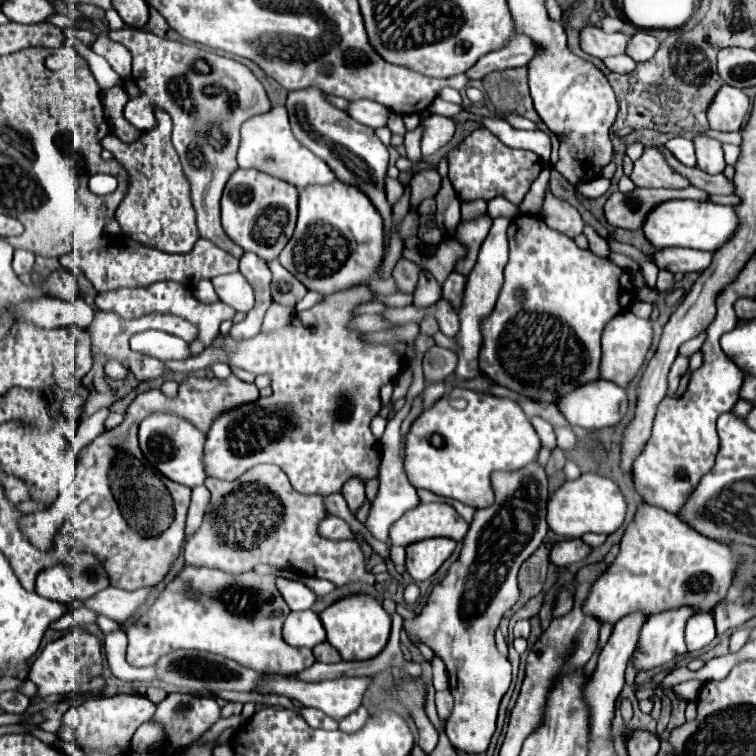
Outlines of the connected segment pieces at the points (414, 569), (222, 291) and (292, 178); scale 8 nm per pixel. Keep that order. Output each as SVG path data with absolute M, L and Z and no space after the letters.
M429 538L407 546L405 568L415 582L431 578L439 566L451 556L455 542L449 538Z
M241 272L217 276L211 282L219 300L233 306L237 312L249 312L253 308L253 290Z
M275 106L269 112L253 116L249 122L243 124L237 162L239 162L239 168L261 170L275 178L287 180L297 188L305 188L309 184L331 184L335 180L335 174L331 172L331 168L295 140L285 106Z

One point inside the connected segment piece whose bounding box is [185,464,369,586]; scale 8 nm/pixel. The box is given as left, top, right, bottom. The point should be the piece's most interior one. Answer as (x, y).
(261, 520)

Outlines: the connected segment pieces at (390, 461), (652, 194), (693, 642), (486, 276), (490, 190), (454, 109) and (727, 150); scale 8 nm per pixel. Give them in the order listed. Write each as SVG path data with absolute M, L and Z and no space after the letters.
M403 412L391 414L387 428L385 428L385 434L381 438L383 462L381 462L381 470L379 470L379 496L375 498L375 506L371 506L369 518L367 518L367 530L381 542L387 542L389 526L395 520L399 520L407 510L411 510L419 504L417 490L407 480L407 474L403 470L403 460L401 460L401 422L403 422L403 416L405 416Z
M635 188L631 194L615 192L605 202L605 220L607 224L623 230L639 230L645 222L645 216L661 202L671 198L691 198L691 200L705 200L707 192L699 188L685 188L685 190L649 190L649 188Z
M697 612L695 616L691 616L687 620L687 628L685 628L685 642L687 642L687 650L695 652L701 650L705 646L709 646L715 638L715 624L713 624L713 616L709 612Z
M499 217L493 220L493 226L491 226L491 232L489 236L485 238L485 242L481 244L481 250L479 250L479 258L477 258L477 264L473 268L473 272L467 276L467 286L465 286L465 298L463 298L463 306L459 310L459 320L461 320L461 330L459 334L455 336L457 344L459 344L459 364L457 364L457 370L455 374L459 378L475 378L479 374L479 366L477 366L477 354L479 354L479 348L481 348L481 318L485 318L495 302L497 302L497 296L499 296L499 290L503 286L503 268L507 264L507 226L511 219L506 217Z
M489 130L471 132L457 148L449 152L449 180L459 200L475 200L475 198L491 200L495 196L503 196L509 202L519 204L541 170L543 162L537 154L505 146Z
M435 98L435 102L429 106L429 112L433 112L433 114L443 114L443 116L453 118L453 116L457 116L457 112L461 112L461 106L451 104L451 102L445 102L445 100L441 100L441 98Z
M724 143L722 144L722 148L724 151L724 158L727 164L731 164L731 166L735 166L739 156L740 156L740 148L734 144Z

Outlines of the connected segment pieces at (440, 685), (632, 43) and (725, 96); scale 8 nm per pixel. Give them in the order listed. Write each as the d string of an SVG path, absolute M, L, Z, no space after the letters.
M435 658L435 662L433 662L433 682L435 682L435 690L447 688L447 670L439 658Z
M637 32L629 38L629 48L625 48L625 54L635 62L647 62L655 54L657 46L659 42L649 32Z
M721 86L713 96L713 104L707 108L709 130L733 132L739 130L743 120L749 116L751 102L747 94L733 86Z

